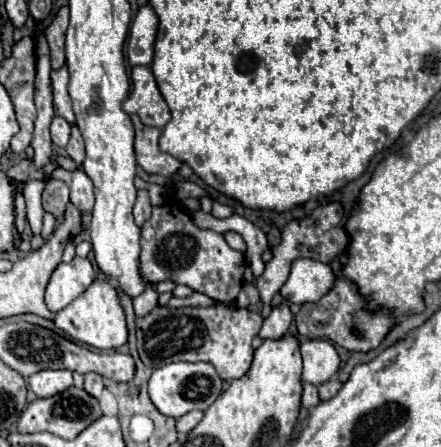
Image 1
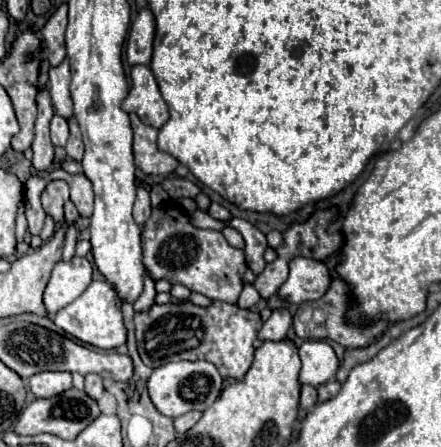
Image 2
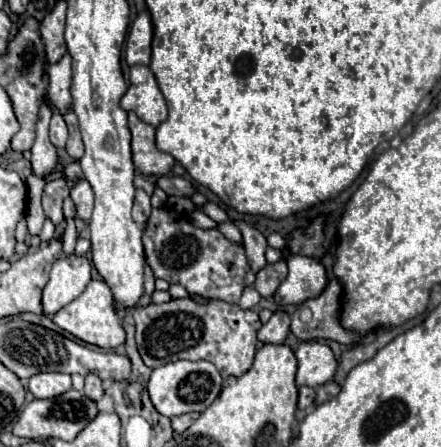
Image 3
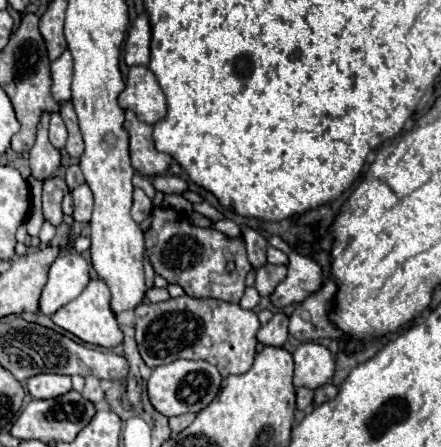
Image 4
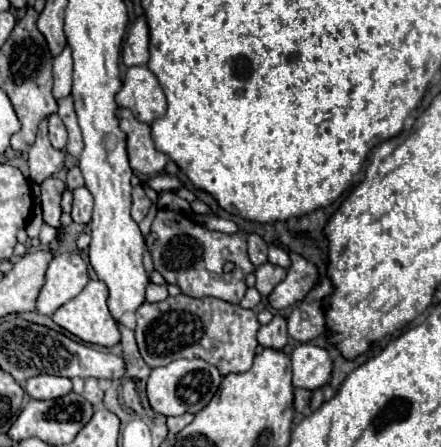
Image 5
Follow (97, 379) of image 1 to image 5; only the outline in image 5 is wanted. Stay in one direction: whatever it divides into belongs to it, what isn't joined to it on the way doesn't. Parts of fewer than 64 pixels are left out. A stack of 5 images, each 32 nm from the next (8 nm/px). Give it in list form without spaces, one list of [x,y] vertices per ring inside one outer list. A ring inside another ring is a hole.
[[[88,378],[88,380],[86,380],[86,386],[84,386],[82,396],[84,396],[92,406],[98,406],[98,404],[102,402],[104,392],[100,390],[100,386],[98,386],[98,380],[96,380],[96,378]]]

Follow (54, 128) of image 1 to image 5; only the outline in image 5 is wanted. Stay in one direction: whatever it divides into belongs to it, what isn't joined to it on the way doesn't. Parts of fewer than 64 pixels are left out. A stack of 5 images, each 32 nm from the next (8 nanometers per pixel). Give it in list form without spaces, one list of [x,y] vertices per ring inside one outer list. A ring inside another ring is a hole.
[[[52,114],[48,118],[48,134],[50,134],[50,142],[54,148],[58,148],[58,150],[66,148],[66,128],[58,114]]]

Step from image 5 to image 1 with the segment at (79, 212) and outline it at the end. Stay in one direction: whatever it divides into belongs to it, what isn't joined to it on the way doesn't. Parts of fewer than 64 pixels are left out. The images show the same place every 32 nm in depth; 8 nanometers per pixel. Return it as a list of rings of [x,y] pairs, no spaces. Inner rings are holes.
[[[56,168],[50,178],[60,178],[70,186],[70,202],[82,212],[82,214],[90,214],[92,206],[94,206],[94,186],[92,180],[82,172],[68,172],[64,168]]]

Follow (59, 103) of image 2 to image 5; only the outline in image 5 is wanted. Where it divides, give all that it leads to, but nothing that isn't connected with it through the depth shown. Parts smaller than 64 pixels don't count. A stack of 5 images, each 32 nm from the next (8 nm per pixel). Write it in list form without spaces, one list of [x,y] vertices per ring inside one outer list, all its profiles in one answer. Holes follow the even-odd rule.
[[[66,44],[66,48],[54,58],[54,98],[64,98],[70,94],[72,88],[72,54]]]

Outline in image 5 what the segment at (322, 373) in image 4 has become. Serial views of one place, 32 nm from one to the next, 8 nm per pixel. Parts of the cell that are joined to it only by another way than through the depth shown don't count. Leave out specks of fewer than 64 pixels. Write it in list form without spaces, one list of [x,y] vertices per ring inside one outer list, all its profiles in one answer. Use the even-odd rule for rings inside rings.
[[[300,344],[290,358],[296,388],[316,390],[328,384],[332,374],[332,360],[324,348],[318,348],[314,344]]]

